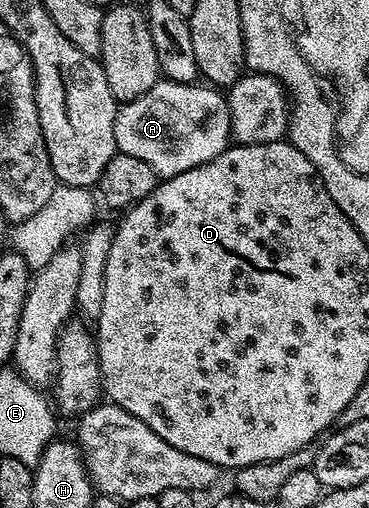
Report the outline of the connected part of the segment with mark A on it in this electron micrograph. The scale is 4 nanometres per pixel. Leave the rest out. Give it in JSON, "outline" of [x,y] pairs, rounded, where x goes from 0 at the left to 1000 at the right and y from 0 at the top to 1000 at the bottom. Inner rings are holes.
{"outline":[[[434,156],[388,189],[331,205],[309,260],[325,303],[401,321],[431,352],[461,352],[566,321],[618,291],[629,272],[618,193],[572,167]]]}

